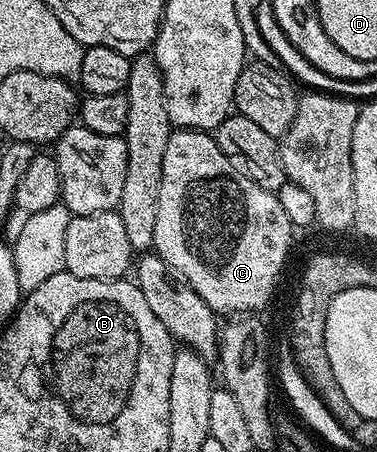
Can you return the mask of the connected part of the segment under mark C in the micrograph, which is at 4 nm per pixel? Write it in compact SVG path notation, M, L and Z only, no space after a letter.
M178 129L171 132L168 148L164 150L160 199L156 203L156 235L154 236L153 252L158 253L160 259L164 259L164 263L168 263L168 267L172 267L175 273L185 279L192 287L192 291L196 291L196 295L200 295L200 299L204 299L204 303L208 303L208 307L212 307L212 311L216 315L223 315L222 313L250 315L258 311L254 309L262 309L269 303L270 296L273 295L274 288L278 285L278 276L281 275L282 268L286 265L286 256L290 253L290 244L294 241L294 233L296 233L296 227L288 219L288 215L284 215L284 207L280 207L278 194L264 191L264 187L260 187L256 183L252 183L252 179L240 175L240 171L236 171L236 167L232 167L232 163L228 163L228 155L224 155L224 151L220 151L218 140L214 136L209 132L196 129Z

